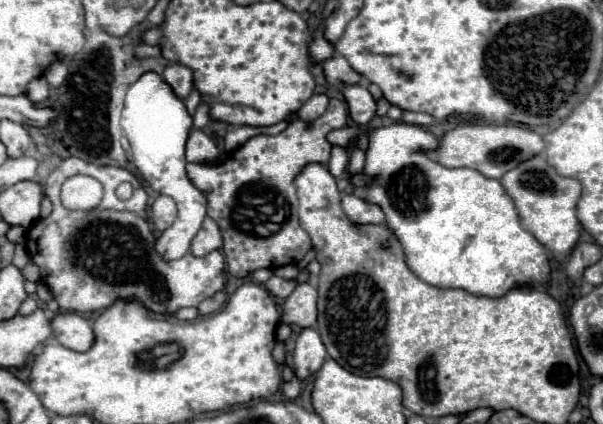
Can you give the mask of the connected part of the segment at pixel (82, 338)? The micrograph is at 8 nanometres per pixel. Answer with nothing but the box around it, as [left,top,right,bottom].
[52,314,94,352]

